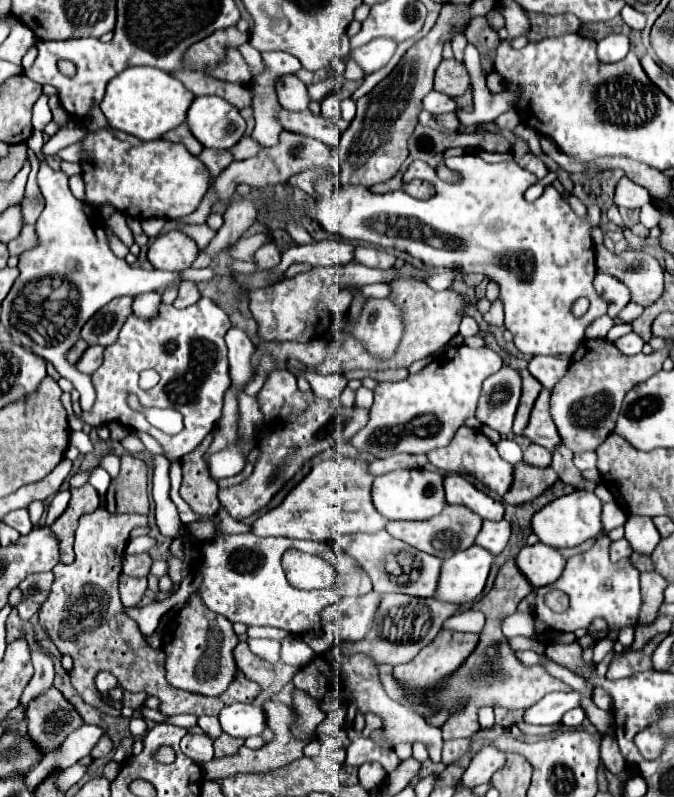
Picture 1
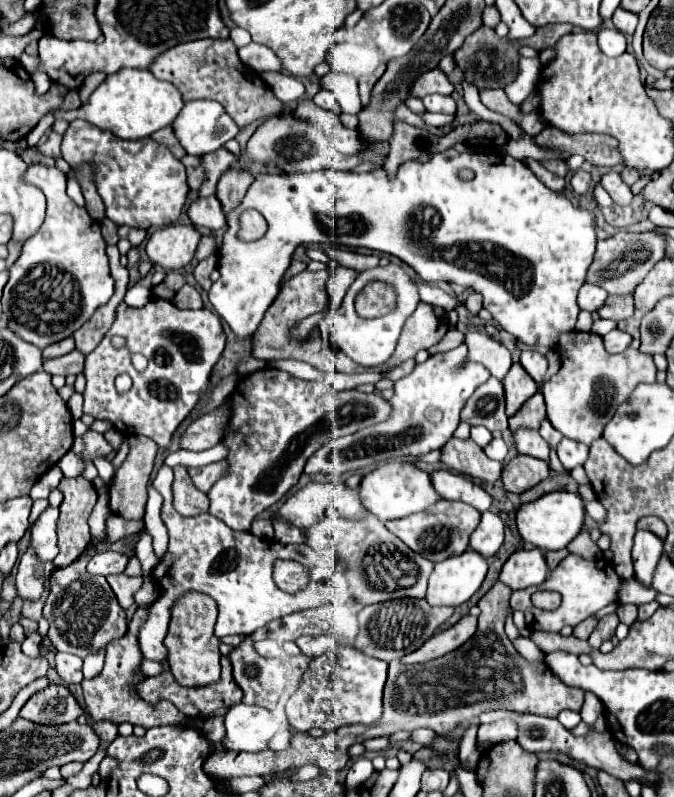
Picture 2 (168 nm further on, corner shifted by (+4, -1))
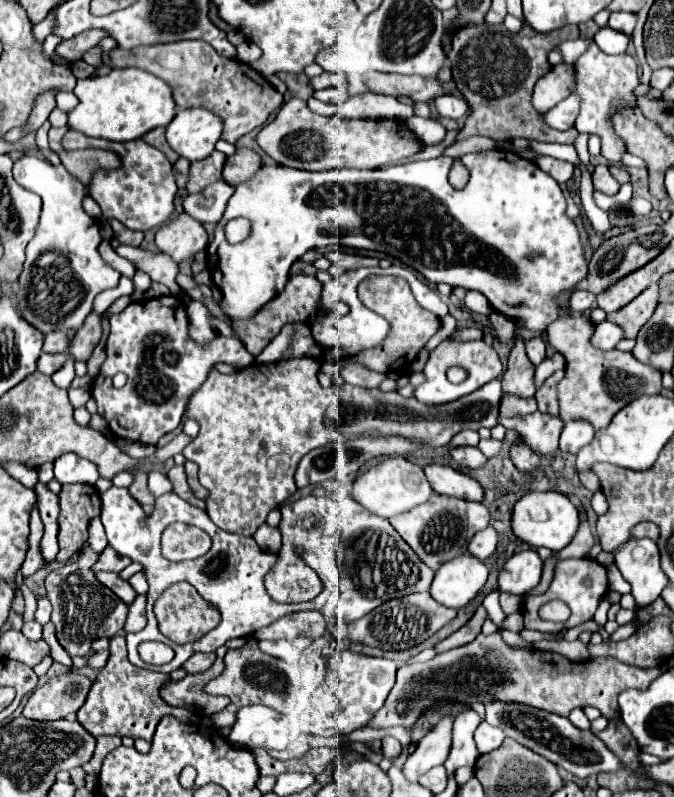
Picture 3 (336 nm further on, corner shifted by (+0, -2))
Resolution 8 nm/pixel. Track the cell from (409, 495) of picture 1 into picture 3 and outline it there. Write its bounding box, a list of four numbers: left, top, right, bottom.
[351,456,433,518]

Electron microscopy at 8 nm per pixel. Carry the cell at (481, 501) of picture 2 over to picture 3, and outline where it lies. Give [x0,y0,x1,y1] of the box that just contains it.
[423,464,483,502]

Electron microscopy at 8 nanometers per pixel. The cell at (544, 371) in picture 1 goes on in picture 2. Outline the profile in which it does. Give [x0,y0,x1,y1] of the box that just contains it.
[521,349,547,385]

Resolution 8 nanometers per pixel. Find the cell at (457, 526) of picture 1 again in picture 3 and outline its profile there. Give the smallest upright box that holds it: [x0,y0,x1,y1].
[389,494,489,570]

